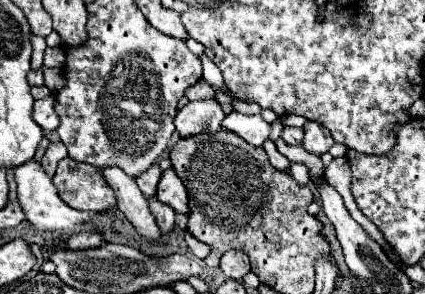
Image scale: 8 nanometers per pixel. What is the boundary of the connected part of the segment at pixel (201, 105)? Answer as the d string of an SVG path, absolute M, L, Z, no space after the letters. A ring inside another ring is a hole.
M197 100L187 102L175 116L175 126L181 138L221 130L225 114L217 100Z

